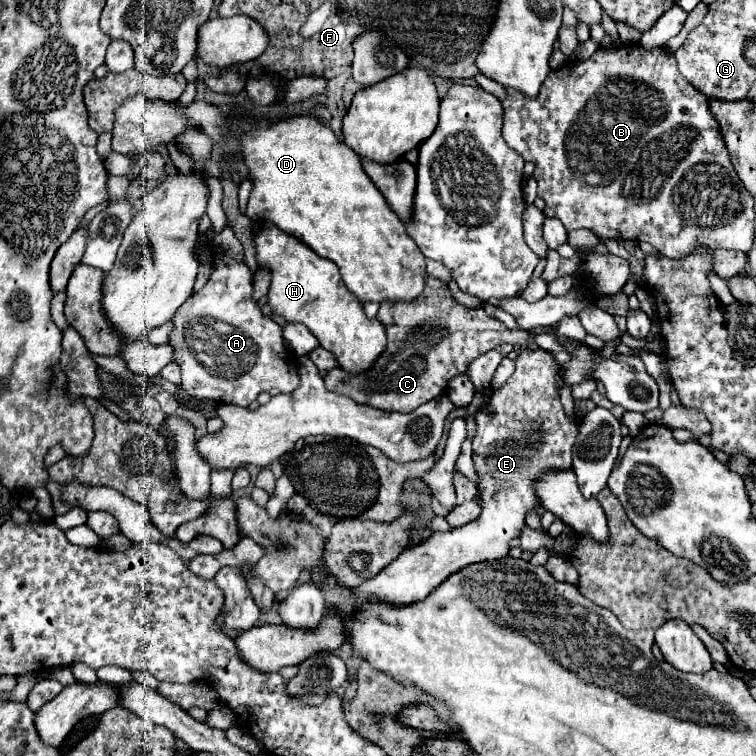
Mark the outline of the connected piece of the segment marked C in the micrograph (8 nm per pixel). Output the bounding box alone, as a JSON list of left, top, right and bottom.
[323,276,569,412]

